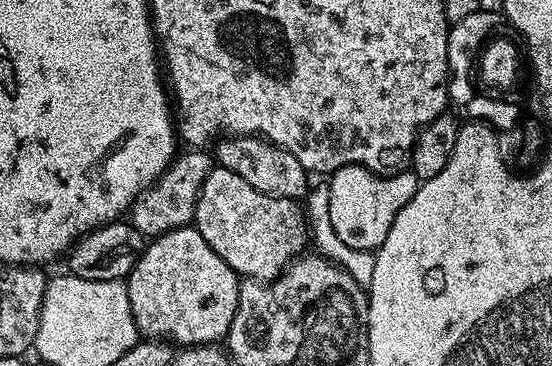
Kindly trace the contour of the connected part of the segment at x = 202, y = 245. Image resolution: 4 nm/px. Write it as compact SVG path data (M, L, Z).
M194 226L169 230L154 237L144 247L139 261L125 281L129 306L140 337L170 342L175 346L219 344L231 329L233 314L237 314L240 277L229 267Z

